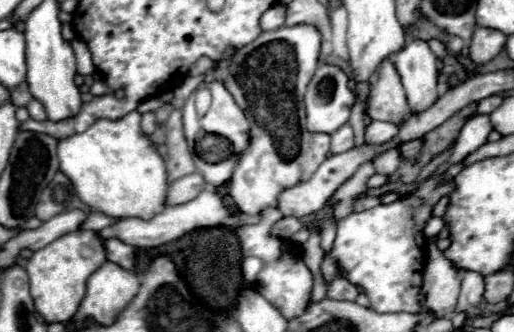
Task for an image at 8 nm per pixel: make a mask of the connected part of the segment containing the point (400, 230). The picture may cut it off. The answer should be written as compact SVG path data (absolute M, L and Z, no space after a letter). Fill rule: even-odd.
M439 177L429 179L413 195L405 195L389 205L351 213L337 223L337 235L331 251L323 255L321 275L329 285L337 275L345 277L367 293L371 309L377 313L419 313L421 285L425 265L425 221L433 205L453 189L453 183L439 185Z

